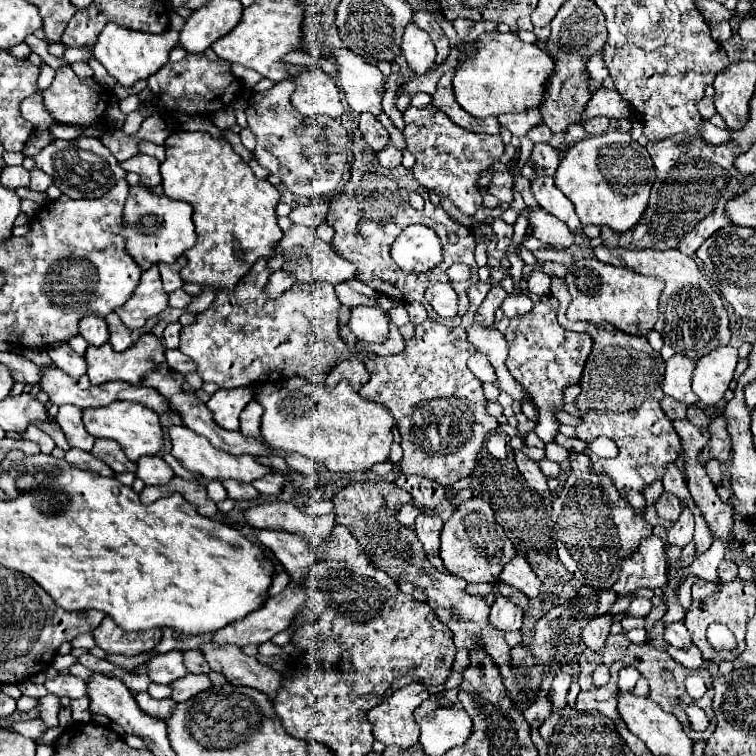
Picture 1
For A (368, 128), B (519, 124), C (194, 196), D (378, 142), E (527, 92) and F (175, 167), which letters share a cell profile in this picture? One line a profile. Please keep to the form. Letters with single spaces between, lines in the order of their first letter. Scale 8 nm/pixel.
A D
B
C F
E

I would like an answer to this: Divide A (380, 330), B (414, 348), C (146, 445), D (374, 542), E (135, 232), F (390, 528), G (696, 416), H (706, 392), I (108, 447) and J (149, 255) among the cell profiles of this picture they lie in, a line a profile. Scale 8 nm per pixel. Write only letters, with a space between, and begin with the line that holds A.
A
B
C
D F
E J
G
H
I

